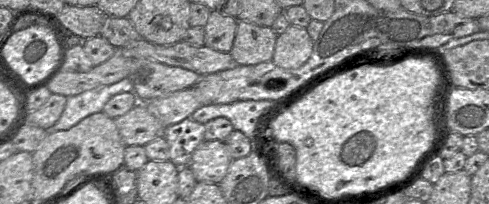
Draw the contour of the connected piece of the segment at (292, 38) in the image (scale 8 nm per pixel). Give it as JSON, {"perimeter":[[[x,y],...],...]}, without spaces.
{"perimeter":[[[291,25],[277,36],[272,62],[284,69],[301,67],[311,56],[314,41],[304,27]]]}

